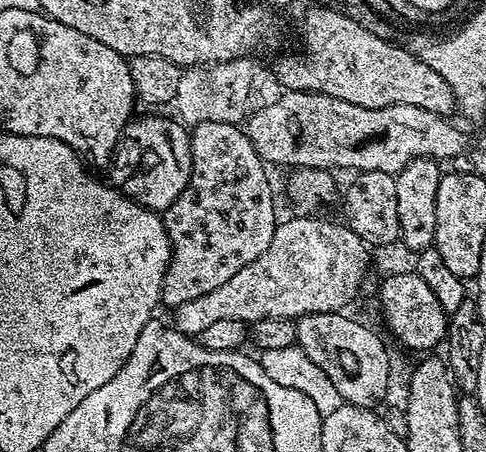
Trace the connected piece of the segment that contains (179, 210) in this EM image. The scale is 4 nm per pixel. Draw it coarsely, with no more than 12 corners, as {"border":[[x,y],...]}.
{"border":[[192,126],[163,211],[173,311],[267,251],[279,222],[244,128]]}

